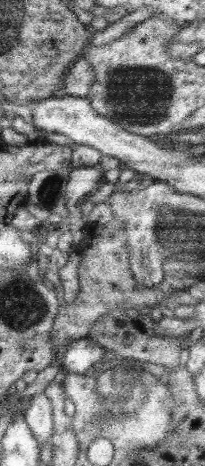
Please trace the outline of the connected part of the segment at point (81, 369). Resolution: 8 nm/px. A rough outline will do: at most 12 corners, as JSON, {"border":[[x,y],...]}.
{"border":[[87,336],[67,343],[60,368],[85,375],[104,350]]}

